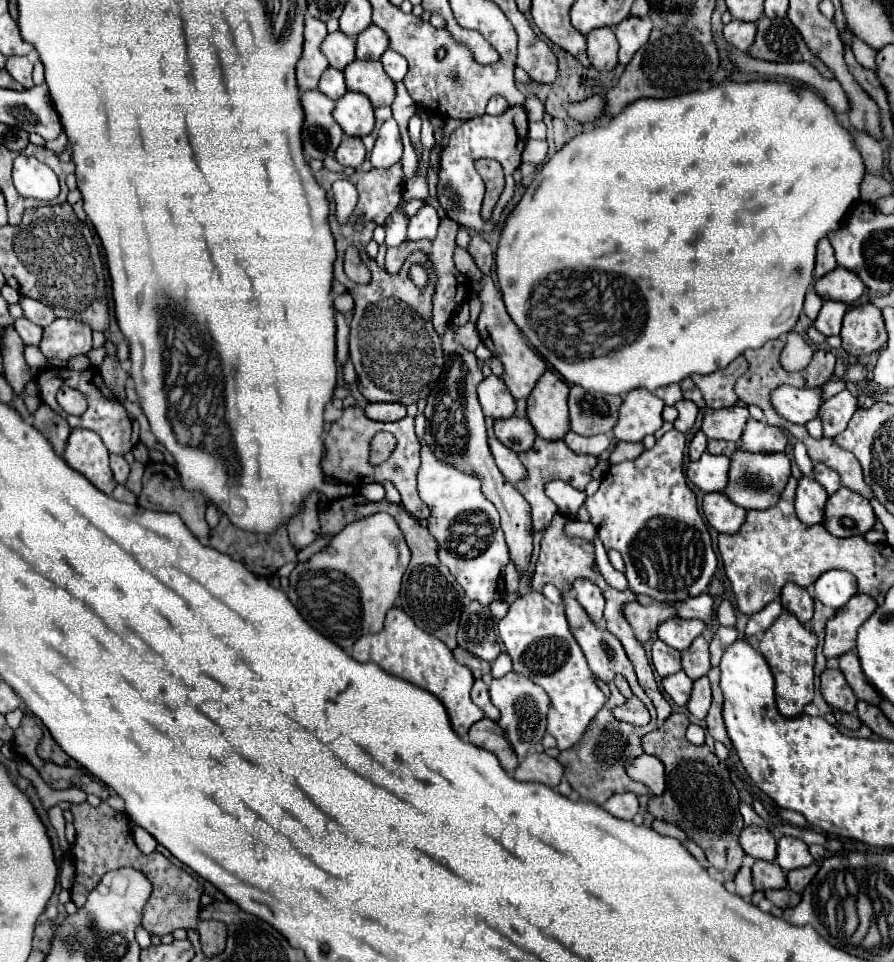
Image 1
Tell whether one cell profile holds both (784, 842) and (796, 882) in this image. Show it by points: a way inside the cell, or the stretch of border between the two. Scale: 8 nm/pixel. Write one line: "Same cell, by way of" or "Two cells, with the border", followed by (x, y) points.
Two cells, with the border (786, 874), (789, 871), (801, 867), (808, 867), (809, 865), (812, 865), (814, 862)

